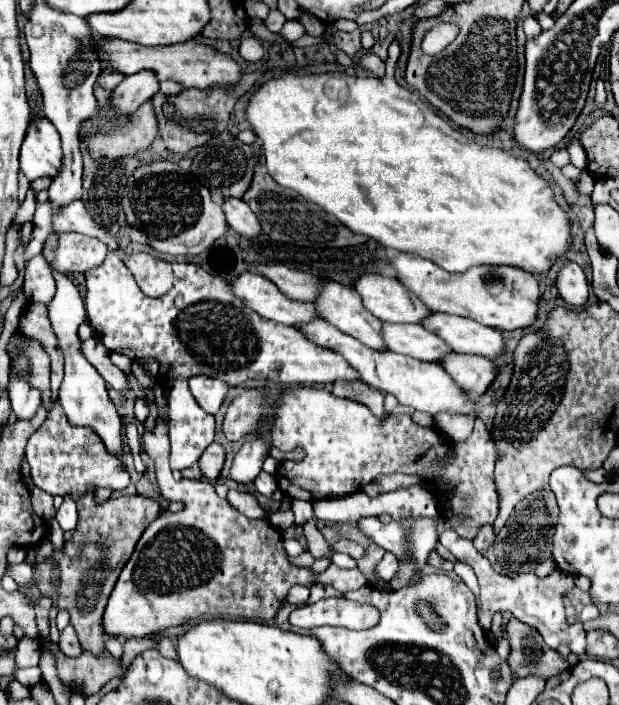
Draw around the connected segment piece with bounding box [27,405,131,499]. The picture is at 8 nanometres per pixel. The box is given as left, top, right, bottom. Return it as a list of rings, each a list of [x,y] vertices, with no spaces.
[[[59,405],[49,411],[45,423],[31,435],[27,443],[27,461],[33,483],[49,495],[73,495],[73,499],[79,499],[87,487],[111,487],[119,491],[131,481],[129,469],[119,457],[107,451],[99,435],[89,427],[71,427]]]

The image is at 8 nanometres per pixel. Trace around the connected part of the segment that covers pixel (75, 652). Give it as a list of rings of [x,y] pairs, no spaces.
[[[69,625],[69,627],[65,627],[65,631],[61,633],[59,649],[61,649],[67,657],[79,657],[79,655],[83,653],[81,643],[79,643],[79,639],[77,639],[77,635],[75,635],[75,629],[73,629],[71,625]]]

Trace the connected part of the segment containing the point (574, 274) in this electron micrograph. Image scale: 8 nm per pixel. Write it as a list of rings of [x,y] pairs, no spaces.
[[[567,263],[557,279],[557,287],[565,303],[573,307],[583,307],[589,299],[589,281],[577,263]]]

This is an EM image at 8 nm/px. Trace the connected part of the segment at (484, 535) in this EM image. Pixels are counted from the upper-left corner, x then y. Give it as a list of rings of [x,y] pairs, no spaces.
[[[484,525],[479,528],[478,534],[473,540],[473,544],[480,552],[487,550],[495,541],[493,525]]]

